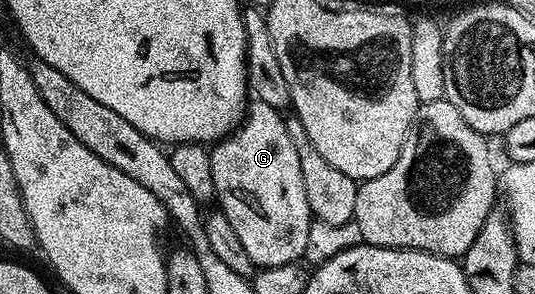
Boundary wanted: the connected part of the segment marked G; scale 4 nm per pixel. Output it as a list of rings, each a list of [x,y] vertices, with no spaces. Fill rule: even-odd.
[[[253,100],[249,104],[243,121],[232,130],[229,136],[215,142],[210,149],[210,172],[214,175],[214,198],[219,212],[230,219],[230,227],[242,239],[246,255],[260,269],[282,267],[301,260],[308,249],[308,240],[312,237],[314,218],[310,203],[306,203],[306,187],[302,187],[302,167],[298,163],[298,147],[286,131],[285,114],[270,107],[270,103]]]

